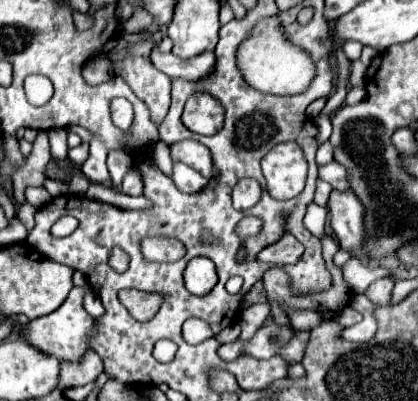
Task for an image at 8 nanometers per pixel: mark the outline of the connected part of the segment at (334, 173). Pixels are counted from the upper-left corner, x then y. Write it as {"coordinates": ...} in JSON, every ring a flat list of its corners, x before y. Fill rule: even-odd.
{"coordinates":[[328,163,324,167,320,167,318,171,320,179,328,181,334,189,348,189,348,183,346,183,346,171,342,165,338,163]]}

